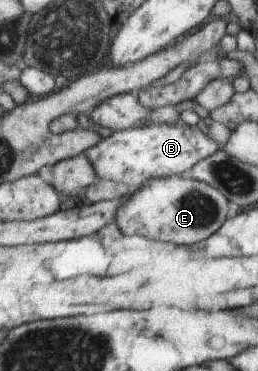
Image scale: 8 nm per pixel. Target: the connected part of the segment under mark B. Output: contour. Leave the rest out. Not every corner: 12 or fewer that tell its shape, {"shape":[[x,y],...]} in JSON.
{"shape":[[154,123],[89,148],[100,180],[133,192],[220,148],[203,125]]}

